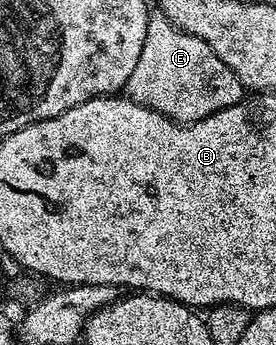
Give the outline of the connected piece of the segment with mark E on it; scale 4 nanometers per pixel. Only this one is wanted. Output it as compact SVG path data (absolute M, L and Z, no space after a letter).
M151 16L147 20L145 48L141 48L141 56L133 67L133 76L129 76L125 94L131 101L150 110L156 110L161 116L186 124L200 122L205 120L205 116L213 116L221 112L221 108L229 108L233 104L242 102L245 97L245 87L229 68L229 64L222 62L213 52L213 48L205 44L205 40L184 30L178 30L167 18Z

